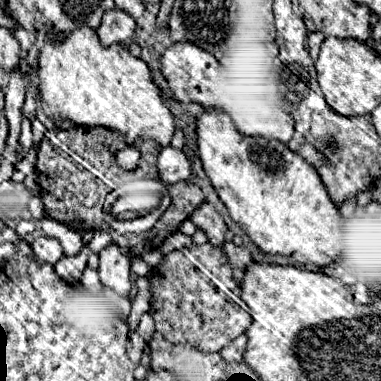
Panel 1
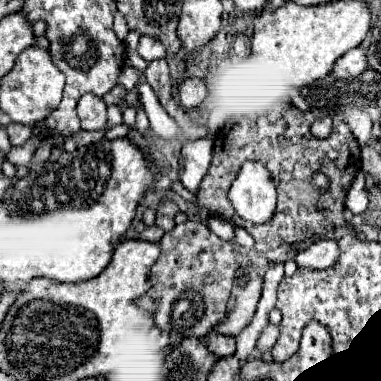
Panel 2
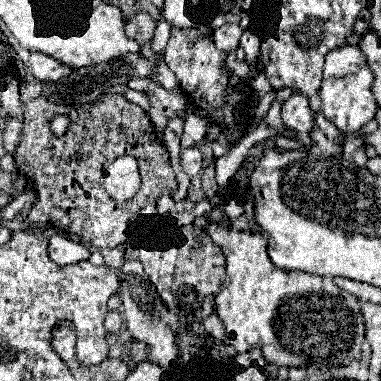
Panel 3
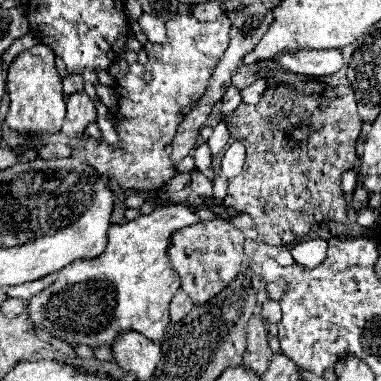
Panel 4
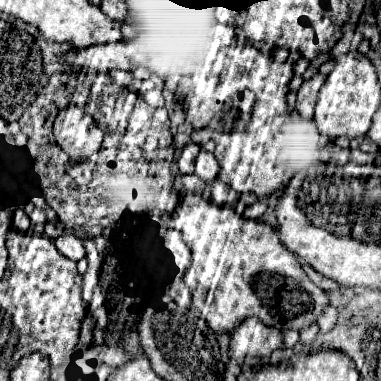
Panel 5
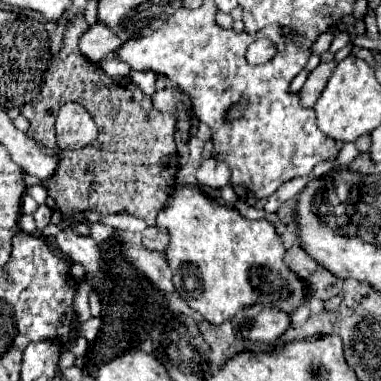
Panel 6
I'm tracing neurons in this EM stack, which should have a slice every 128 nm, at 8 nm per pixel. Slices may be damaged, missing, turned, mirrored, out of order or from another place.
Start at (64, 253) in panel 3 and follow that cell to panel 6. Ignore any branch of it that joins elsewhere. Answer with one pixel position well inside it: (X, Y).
(81, 250)

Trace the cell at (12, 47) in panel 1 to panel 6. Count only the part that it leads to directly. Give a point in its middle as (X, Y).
(277, 140)

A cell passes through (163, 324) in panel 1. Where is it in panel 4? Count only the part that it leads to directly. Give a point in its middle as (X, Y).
(207, 255)

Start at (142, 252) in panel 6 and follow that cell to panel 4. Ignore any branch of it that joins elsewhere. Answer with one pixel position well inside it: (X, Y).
(180, 306)

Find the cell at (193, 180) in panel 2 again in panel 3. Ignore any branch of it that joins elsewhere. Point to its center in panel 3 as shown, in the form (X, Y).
(191, 159)

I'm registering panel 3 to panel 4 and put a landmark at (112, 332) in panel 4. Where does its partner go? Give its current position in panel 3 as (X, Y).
(268, 335)

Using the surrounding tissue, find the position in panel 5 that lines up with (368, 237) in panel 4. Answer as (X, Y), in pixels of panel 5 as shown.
(11, 231)

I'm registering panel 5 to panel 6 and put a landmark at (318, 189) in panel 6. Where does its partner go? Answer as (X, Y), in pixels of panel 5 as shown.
(318, 189)

